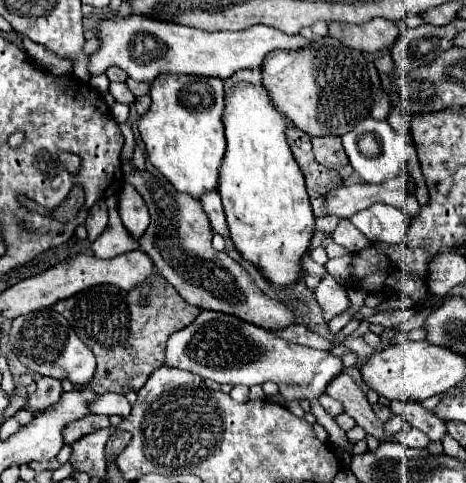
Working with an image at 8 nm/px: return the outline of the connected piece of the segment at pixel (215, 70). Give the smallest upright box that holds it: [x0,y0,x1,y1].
[91,17,309,83]

